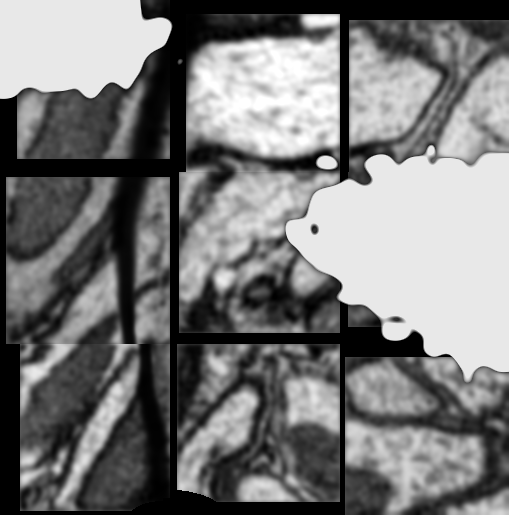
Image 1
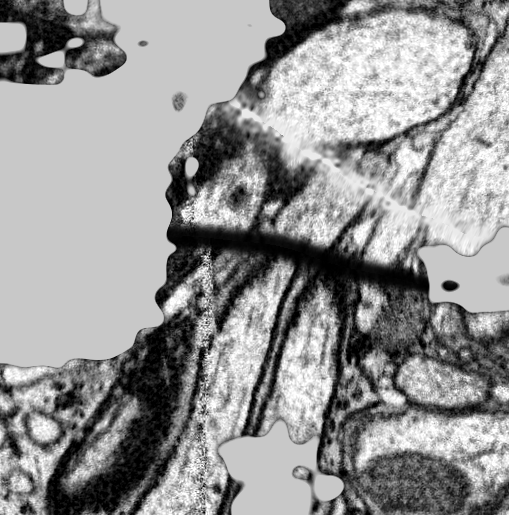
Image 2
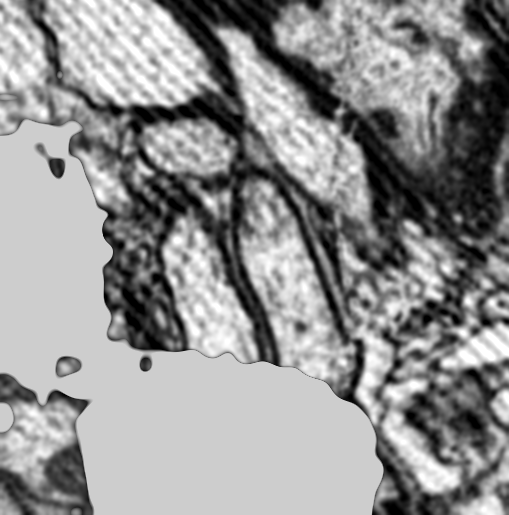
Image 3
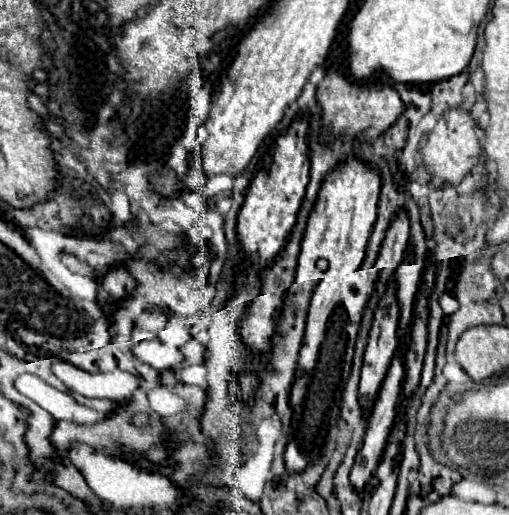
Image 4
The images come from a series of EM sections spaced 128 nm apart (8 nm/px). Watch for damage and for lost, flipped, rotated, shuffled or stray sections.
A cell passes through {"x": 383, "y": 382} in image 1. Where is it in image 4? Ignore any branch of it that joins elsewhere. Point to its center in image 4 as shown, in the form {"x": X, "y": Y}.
{"x": 481, "y": 352}

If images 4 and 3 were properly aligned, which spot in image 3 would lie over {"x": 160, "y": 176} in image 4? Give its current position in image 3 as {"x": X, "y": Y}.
{"x": 374, "y": 173}

